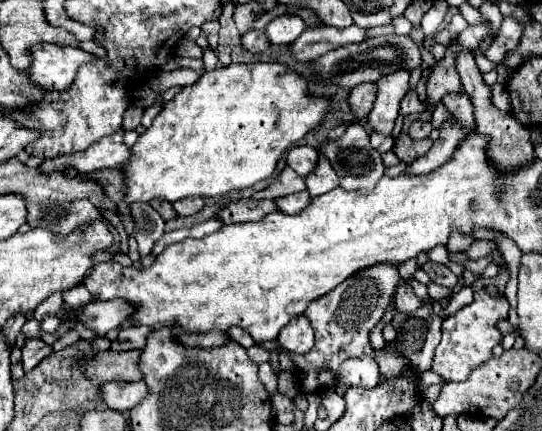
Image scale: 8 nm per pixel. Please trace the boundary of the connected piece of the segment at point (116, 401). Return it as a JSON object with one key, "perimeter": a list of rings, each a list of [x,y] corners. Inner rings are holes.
{"perimeter":[[[105,382],[101,384],[103,402],[119,412],[129,412],[135,404],[147,398],[145,382]]]}

